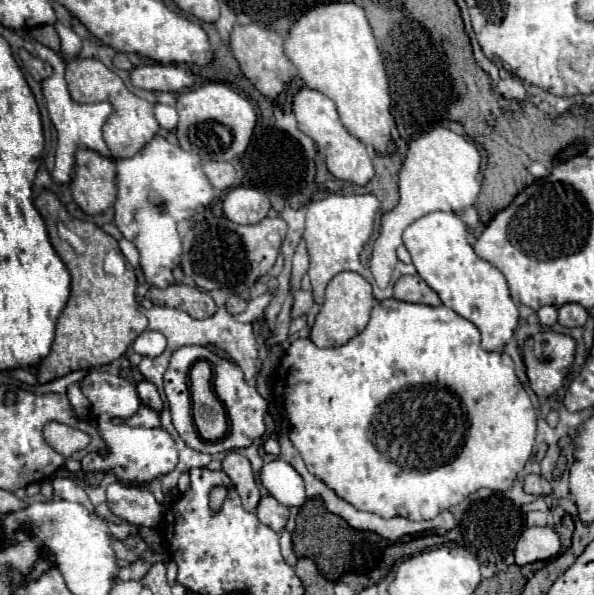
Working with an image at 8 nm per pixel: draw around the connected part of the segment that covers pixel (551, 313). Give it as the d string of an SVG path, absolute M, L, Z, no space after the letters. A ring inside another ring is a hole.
M553 305L541 307L537 311L537 317L539 317L539 325L547 331L547 329L551 329L557 323L557 307L553 307Z

